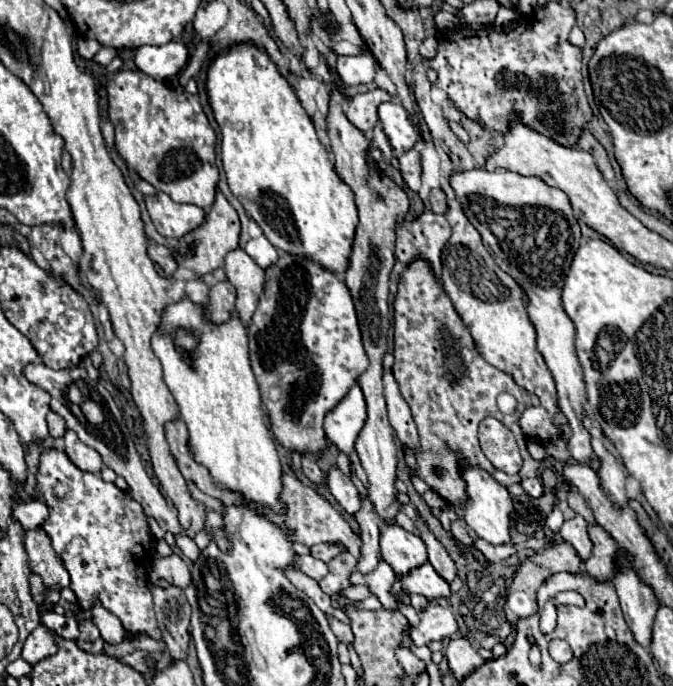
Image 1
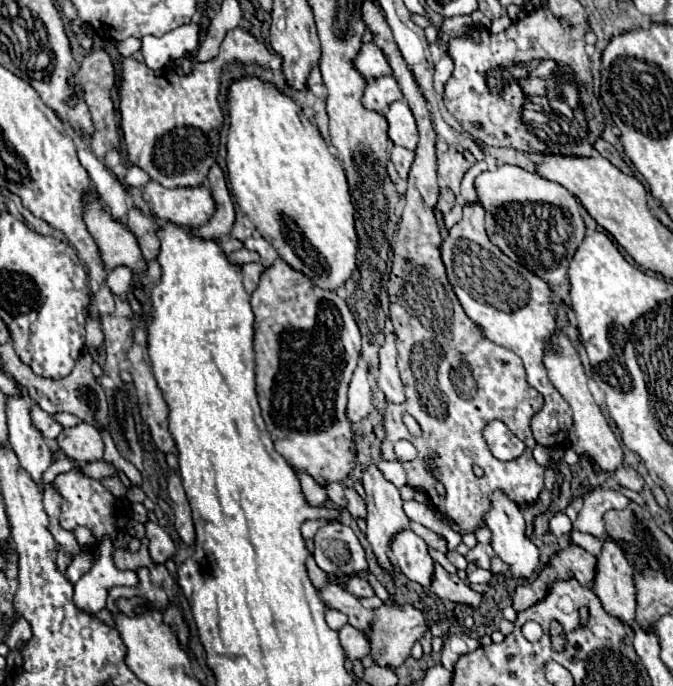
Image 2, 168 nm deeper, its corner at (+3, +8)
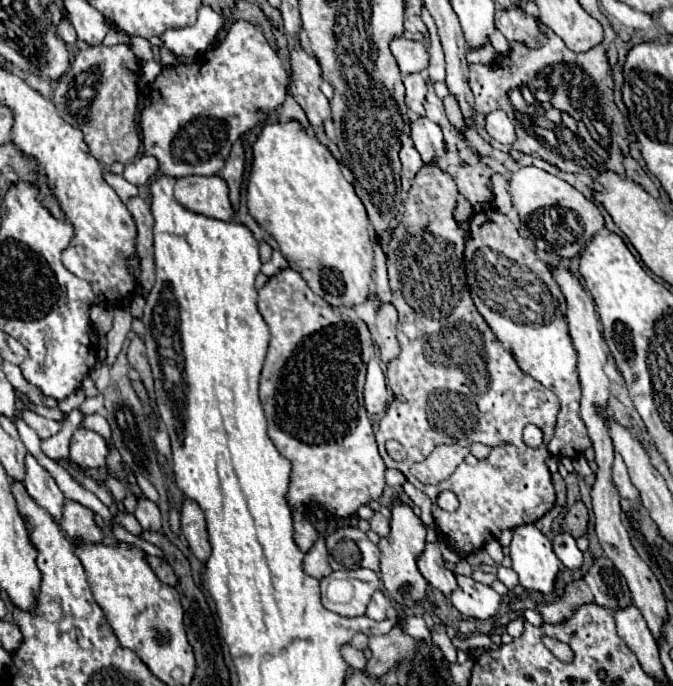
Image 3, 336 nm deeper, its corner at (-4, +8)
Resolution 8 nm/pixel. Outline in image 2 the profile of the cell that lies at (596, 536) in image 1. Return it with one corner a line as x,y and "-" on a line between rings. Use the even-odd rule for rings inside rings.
606,541
602,547
592,591
598,595
608,615
620,619
628,627
636,625
634,571
614,541

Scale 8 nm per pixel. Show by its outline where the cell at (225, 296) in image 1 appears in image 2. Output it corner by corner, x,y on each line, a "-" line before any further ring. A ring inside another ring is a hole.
240,249
230,253
230,261
232,263
244,263
244,261
260,261
260,255
256,251
248,251
248,249

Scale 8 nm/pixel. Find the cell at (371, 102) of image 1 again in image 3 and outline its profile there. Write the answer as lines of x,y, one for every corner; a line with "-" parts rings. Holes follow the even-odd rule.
417,73
405,75
403,85
405,85
405,105
407,105
407,109
415,111
417,115
425,115
425,111
423,111
423,99
425,99
425,93
427,93
425,79

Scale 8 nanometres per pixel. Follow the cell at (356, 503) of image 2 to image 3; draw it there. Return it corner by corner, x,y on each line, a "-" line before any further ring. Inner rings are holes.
375,511
375,515
369,519
369,525
379,537
385,537
389,533
389,521
383,519
383,515
379,511

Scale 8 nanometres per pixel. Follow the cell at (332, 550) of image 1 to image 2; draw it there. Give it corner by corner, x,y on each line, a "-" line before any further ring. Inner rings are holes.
328,523
314,535
314,559
328,573
346,573
368,569
364,547
356,533
342,523

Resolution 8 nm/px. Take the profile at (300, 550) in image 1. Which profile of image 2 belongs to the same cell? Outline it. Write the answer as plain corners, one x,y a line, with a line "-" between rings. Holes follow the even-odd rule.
318,519
312,521
306,521
301,526
301,533
304,539
313,540
316,531
322,526
329,522
337,522
335,519
327,520
327,519

